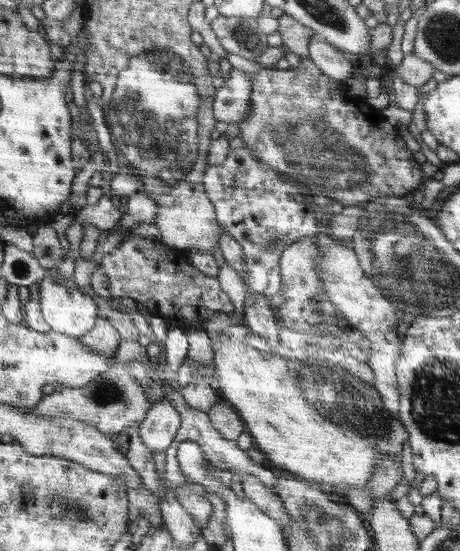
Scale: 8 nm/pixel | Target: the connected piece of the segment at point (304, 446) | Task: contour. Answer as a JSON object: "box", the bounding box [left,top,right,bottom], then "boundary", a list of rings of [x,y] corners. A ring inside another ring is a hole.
{"box":[211,316,409,495],"boundary":[[[244,316],[244,342],[234,342],[234,340],[211,340],[211,347],[213,352],[213,362],[215,365],[215,376],[218,378],[219,383],[216,385],[221,400],[227,403],[229,406],[241,416],[241,419],[245,423],[247,432],[253,438],[254,446],[259,449],[264,455],[266,455],[266,463],[277,470],[291,473],[296,477],[304,480],[314,481],[316,483],[323,483],[330,489],[342,493],[345,495],[347,489],[364,490],[366,483],[371,480],[371,476],[375,474],[375,468],[379,462],[381,456],[389,454],[389,456],[402,456],[402,448],[404,448],[404,442],[409,440],[409,432],[403,421],[396,415],[389,413],[383,404],[383,398],[380,392],[374,384],[369,385],[363,383],[357,376],[350,374],[350,371],[342,366],[342,364],[308,364],[308,360],[300,360],[300,362],[306,362],[306,364],[296,364],[296,360],[284,360],[284,358],[278,358],[278,356],[272,356],[271,354],[266,356],[262,352],[256,350],[256,344],[252,344],[252,340],[256,340],[256,332],[252,332],[252,328],[248,326],[248,320]],[[311,366],[310,378],[304,379],[304,372],[308,372]]]}

